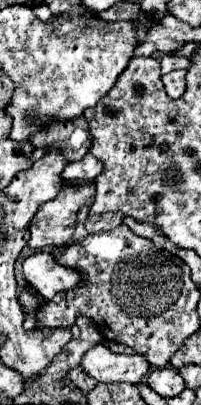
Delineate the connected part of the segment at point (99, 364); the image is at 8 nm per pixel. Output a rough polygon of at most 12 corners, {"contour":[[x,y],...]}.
{"contour":[[98,344],[82,358],[98,382],[140,382],[144,354],[116,354]]}

